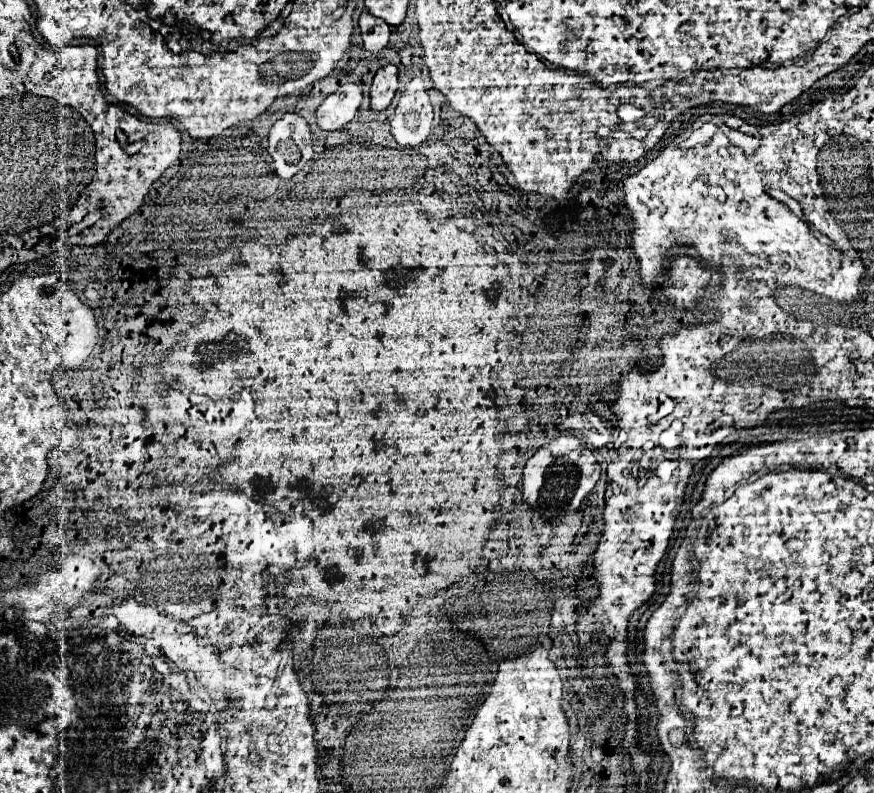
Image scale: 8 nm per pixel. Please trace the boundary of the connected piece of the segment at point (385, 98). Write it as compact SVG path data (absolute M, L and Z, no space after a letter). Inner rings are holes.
M392 63L382 65L372 79L370 109L374 109L374 111L386 109L390 105L396 89L398 89L398 69L396 69L396 65L392 65Z

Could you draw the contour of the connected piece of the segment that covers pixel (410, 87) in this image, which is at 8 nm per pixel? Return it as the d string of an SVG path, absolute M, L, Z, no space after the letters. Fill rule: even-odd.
M414 77L400 93L392 117L392 133L404 139L404 147L418 147L432 129L432 103L420 77Z

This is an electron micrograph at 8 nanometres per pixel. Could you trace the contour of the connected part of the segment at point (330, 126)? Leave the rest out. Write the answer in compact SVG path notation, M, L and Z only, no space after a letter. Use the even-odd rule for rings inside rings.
M354 83L342 85L336 93L328 95L316 109L316 123L324 131L342 129L350 123L362 103L362 91Z

